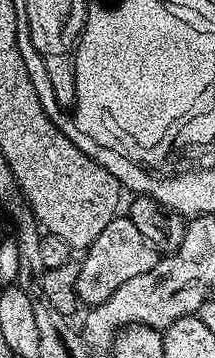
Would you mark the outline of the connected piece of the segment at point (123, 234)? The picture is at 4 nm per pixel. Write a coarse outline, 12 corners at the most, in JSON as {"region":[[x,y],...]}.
{"region":[[119,214],[85,249],[76,290],[103,304],[160,259]]}

